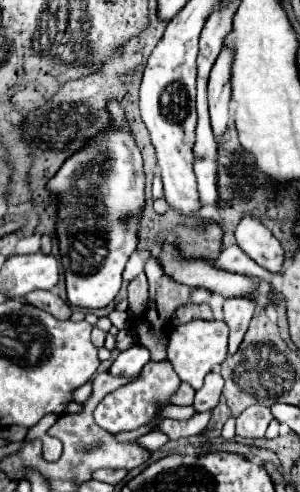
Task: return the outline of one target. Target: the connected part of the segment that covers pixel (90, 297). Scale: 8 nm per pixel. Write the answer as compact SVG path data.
M111 101L107 105L107 111L111 115L111 131L103 133L101 137L91 141L85 149L69 157L47 185L47 189L57 193L59 199L57 233L59 233L61 265L65 269L67 301L71 307L81 307L81 309L107 307L119 293L121 273L125 269L129 255L137 247L137 215L143 211L143 203L145 203L143 161L129 133L127 121L123 117L123 109L117 101Z

